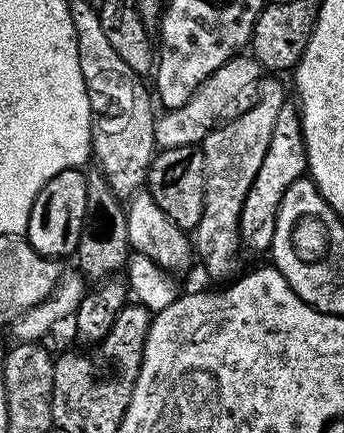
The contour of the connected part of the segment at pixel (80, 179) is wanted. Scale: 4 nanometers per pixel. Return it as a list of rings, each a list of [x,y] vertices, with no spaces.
[[[81,168],[60,171],[60,175],[52,175],[52,179],[40,187],[40,195],[36,195],[28,215],[24,238],[42,257],[65,259],[69,253],[70,256],[77,254],[80,235],[86,226],[87,211],[86,173]]]

